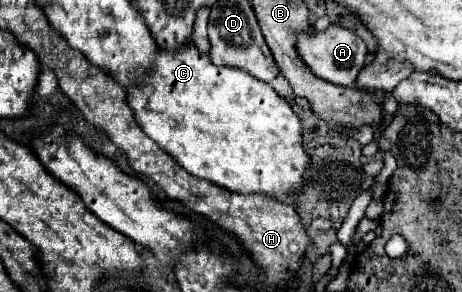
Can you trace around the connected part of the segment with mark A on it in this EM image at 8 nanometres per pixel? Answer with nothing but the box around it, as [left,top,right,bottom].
[295,23,367,87]

